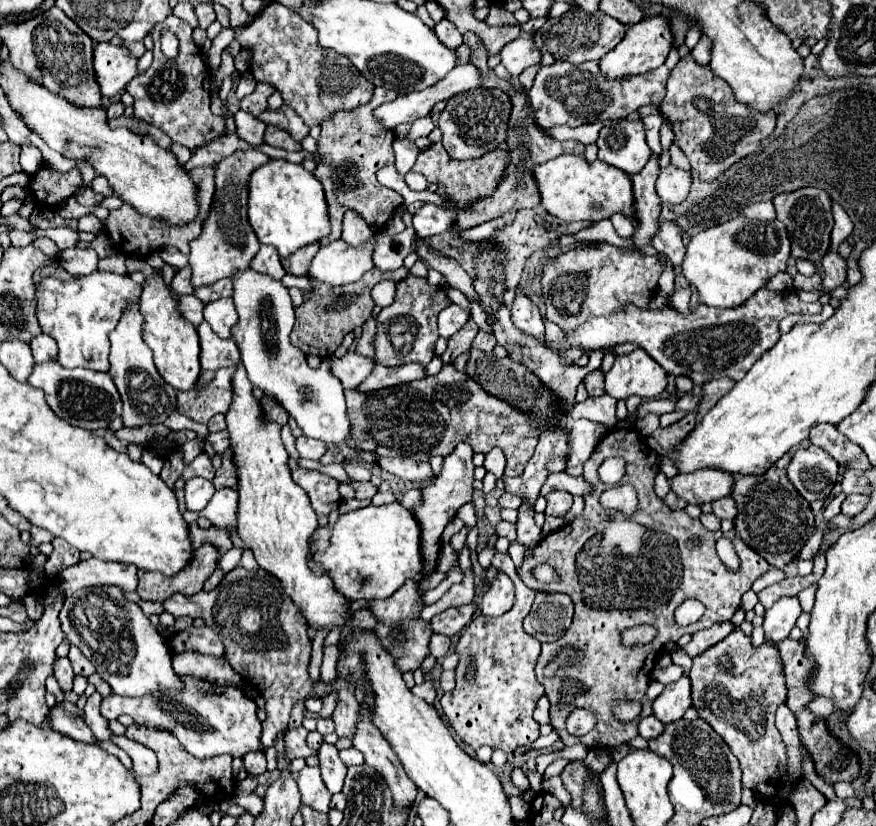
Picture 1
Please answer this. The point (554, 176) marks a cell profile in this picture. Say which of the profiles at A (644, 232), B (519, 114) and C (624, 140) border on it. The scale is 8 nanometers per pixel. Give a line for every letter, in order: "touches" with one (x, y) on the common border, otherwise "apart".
A: touches (633, 200)
B: touches (542, 163)
C: touches (614, 167)

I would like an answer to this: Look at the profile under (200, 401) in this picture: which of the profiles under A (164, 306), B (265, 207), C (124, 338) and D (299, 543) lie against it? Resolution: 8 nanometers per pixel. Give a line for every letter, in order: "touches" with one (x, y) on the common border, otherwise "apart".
A: touches (191, 385)
B: apart
C: touches (176, 400)
D: touches (231, 390)

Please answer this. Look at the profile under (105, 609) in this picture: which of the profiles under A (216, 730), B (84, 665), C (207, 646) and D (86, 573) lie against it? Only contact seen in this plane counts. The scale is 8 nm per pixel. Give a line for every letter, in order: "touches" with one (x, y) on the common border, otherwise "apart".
A: touches (150, 693)
B: touches (85, 656)
C: touches (169, 647)
D: touches (98, 585)

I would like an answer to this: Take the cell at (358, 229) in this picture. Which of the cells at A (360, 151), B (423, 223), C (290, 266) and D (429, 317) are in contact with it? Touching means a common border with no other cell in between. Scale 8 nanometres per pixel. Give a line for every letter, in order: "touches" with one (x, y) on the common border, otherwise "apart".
A: touches (359, 218)
B: apart
C: apart
D: apart

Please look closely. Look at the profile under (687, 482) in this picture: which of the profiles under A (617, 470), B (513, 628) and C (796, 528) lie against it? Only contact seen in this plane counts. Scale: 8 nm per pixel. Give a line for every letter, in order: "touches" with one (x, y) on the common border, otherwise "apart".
A: apart
B: apart
C: touches (733, 485)

